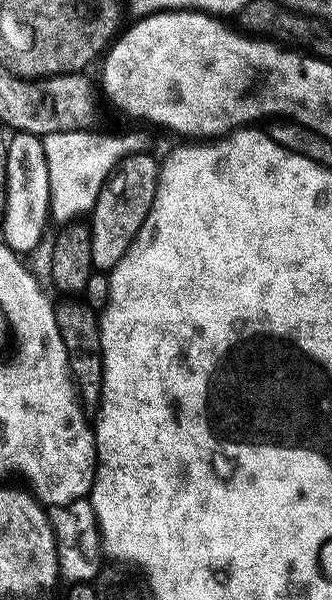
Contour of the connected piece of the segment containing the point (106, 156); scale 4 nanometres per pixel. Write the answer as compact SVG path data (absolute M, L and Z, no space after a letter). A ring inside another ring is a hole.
M80 129L42 137L47 157L50 217L69 224L77 217L88 215L98 200L102 187L122 160L135 153L152 153L155 138L148 129L127 132L121 136L103 136L94 130Z

